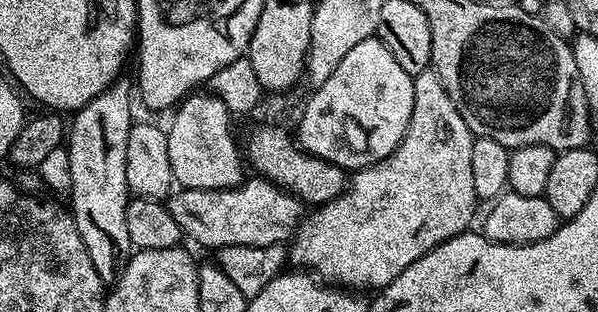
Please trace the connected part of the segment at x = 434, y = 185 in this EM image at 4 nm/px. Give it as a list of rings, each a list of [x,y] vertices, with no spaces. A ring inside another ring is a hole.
[[[433,69],[422,71],[420,75],[414,76],[414,80],[413,117],[409,121],[409,129],[405,129],[405,137],[389,157],[385,157],[379,163],[374,163],[372,167],[363,167],[354,172],[350,176],[346,191],[328,203],[318,204],[312,210],[315,212],[312,215],[310,212],[304,218],[289,240],[289,259],[296,268],[306,269],[318,276],[320,280],[330,281],[344,289],[363,289],[359,287],[382,289],[389,286],[401,273],[405,273],[405,269],[409,269],[409,265],[413,265],[413,261],[425,257],[425,253],[429,253],[437,245],[441,245],[445,240],[451,239],[455,235],[464,234],[470,228],[467,226],[470,225],[471,218],[475,215],[475,203],[477,204],[477,196],[473,189],[473,145],[476,136],[472,135],[469,125],[461,117],[457,105],[453,105],[449,93],[445,93],[445,85],[441,85],[441,81]]]

